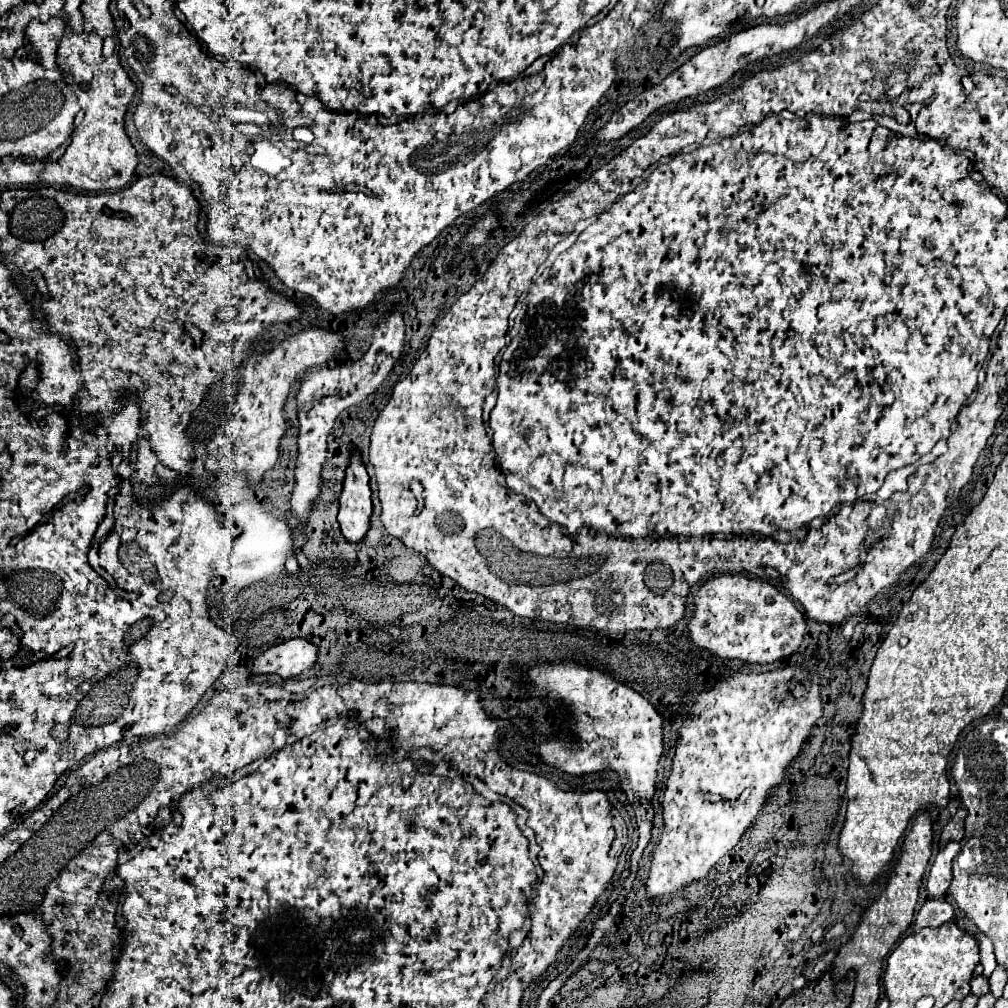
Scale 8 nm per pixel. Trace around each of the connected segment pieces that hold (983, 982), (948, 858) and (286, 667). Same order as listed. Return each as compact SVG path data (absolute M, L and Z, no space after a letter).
M974 977L972 979L972 995L976 995L976 997L982 997L982 995L986 995L986 993L990 993L990 985L988 985L988 979L986 977Z
M948 843L934 859L934 865L928 873L928 879L926 879L926 889L932 897L944 897L948 893L948 887L950 887L950 881L952 881L952 871L950 871L950 865L952 865L952 859L956 857L960 845L958 843Z
M290 639L266 649L252 667L252 673L276 673L282 679L298 677L314 667L318 647L306 639Z

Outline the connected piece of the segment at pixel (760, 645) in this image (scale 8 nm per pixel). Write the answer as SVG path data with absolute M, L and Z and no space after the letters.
M718 575L706 581L696 593L696 609L686 633L694 641L694 645L708 649L722 659L740 659L746 663L774 663L782 657L788 657L800 647L806 633L806 621L796 605L770 583L760 579L748 579L746 575Z

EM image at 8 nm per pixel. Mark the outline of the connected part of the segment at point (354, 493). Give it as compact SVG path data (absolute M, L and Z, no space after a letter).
M354 453L346 469L346 479L340 495L338 523L342 535L350 543L360 543L370 529L370 517L372 517L372 501L370 501L368 473L364 469L360 455Z

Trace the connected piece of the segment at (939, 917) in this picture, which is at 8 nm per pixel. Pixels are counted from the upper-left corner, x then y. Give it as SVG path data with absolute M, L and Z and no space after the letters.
M930 899L922 905L922 909L916 915L916 929L922 927L940 927L948 923L954 917L954 909L944 899Z

